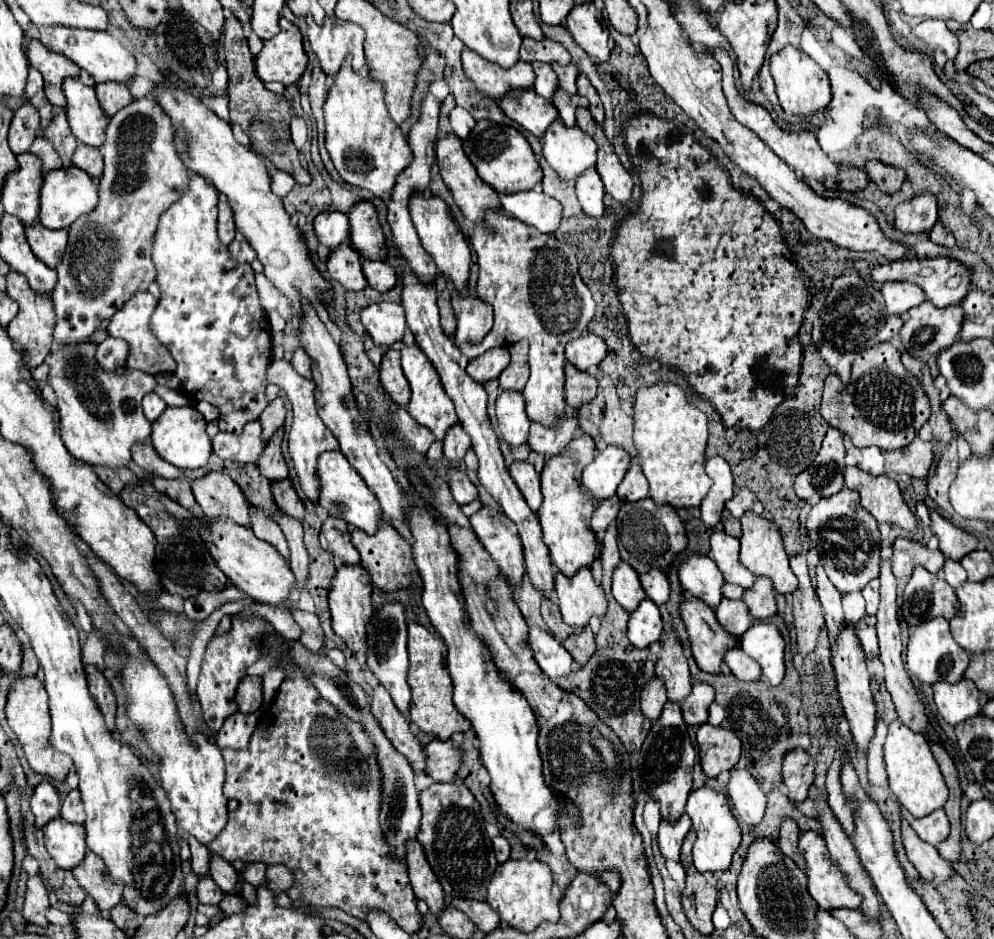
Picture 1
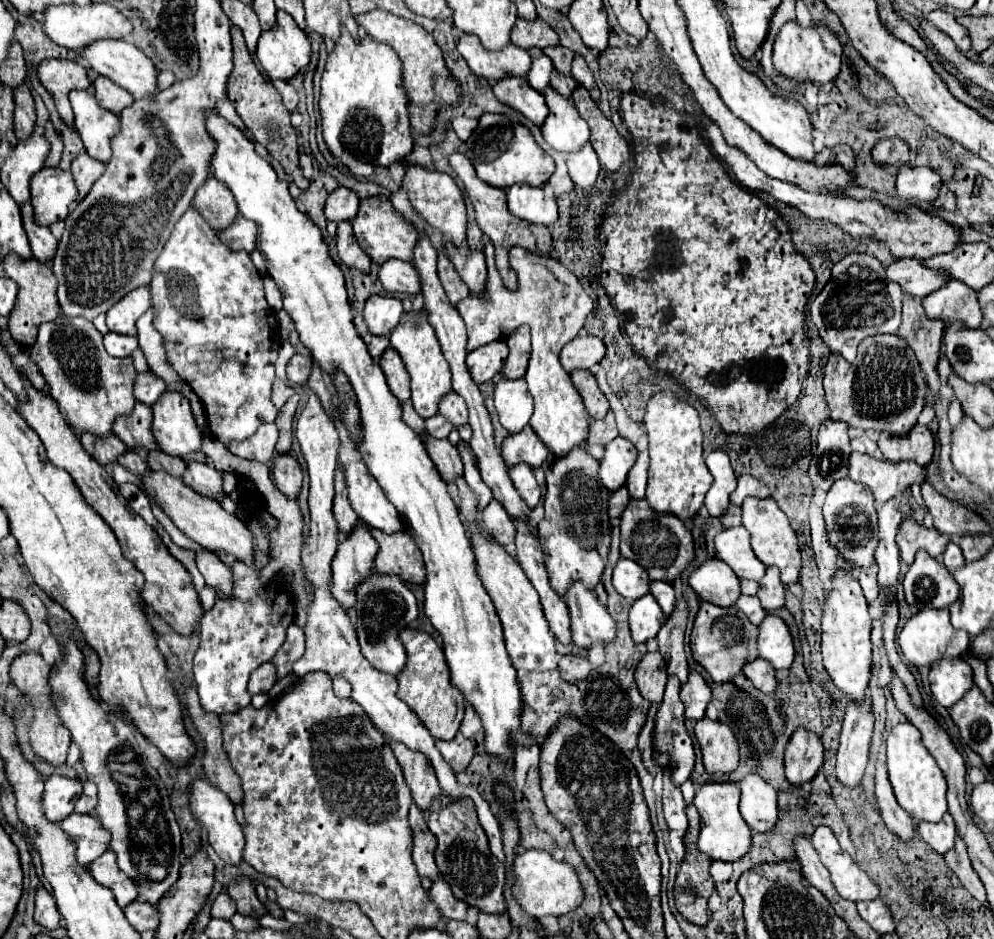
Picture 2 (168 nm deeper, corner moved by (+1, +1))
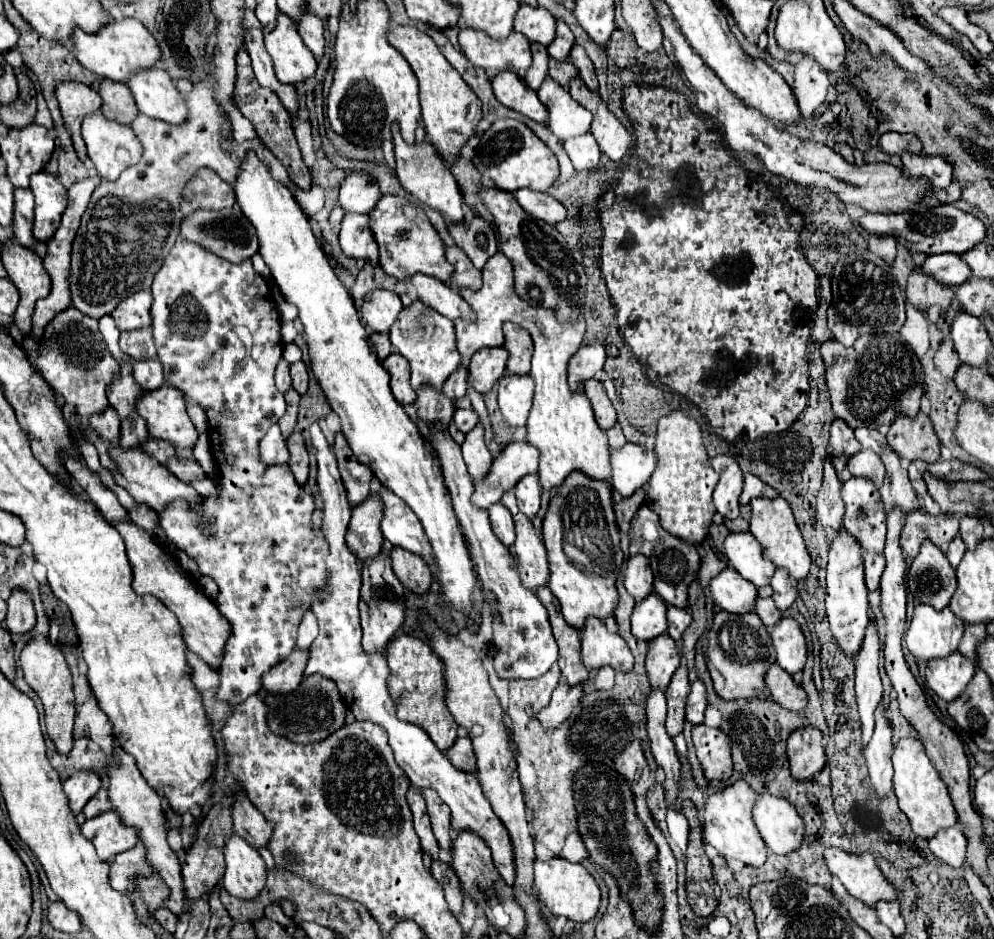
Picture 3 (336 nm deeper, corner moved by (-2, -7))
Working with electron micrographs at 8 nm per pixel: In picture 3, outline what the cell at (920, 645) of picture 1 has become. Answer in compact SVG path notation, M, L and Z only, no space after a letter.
M918 604L906 630L906 646L916 658L942 658L958 648L962 634L964 624L950 608L938 612L926 604Z

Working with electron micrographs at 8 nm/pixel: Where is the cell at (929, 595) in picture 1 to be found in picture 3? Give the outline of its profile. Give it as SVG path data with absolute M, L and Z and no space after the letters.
M930 540L922 544L920 554L912 560L908 570L908 588L918 602L930 604L936 610L950 604L956 590L954 568L946 560L944 552Z

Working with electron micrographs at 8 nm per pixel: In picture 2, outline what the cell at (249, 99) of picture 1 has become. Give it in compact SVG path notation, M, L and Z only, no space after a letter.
M231 26L231 38L233 38L233 72L227 80L227 96L233 102L239 118L245 122L245 126L251 130L255 142L259 142L285 170L285 174L291 176L291 180L305 190L309 186L309 180L303 176L299 168L299 144L297 134L289 122L289 110L283 106L283 98L277 92L277 88L261 76L257 66L253 64L251 54L247 52L247 44L243 44L243 34L239 28Z

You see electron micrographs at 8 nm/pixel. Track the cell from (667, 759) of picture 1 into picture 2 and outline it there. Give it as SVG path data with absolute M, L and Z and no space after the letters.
M671 676L665 688L665 698L657 710L655 728L653 728L655 756L663 752L671 756L671 766L673 766L671 780L675 780L677 786L689 780L695 766L695 750L685 728L683 702L679 700L679 688L681 688L679 680Z

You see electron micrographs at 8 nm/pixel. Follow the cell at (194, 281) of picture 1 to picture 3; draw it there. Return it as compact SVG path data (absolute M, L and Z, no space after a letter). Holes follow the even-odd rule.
M180 240L174 244L174 248L170 250L170 254L166 256L162 268L156 272L154 276L154 282L152 282L152 296L154 296L154 304L152 304L152 328L154 328L154 344L156 344L156 350L158 350L158 360L162 362L164 366L164 378L168 384L172 384L174 388L180 388L194 404L198 404L206 418L208 418L208 436L210 436L210 444L212 444L212 454L214 454L214 460L216 460L216 466L218 466L218 490L216 494L212 496L200 496L202 500L202 512L194 512L192 508L186 508L186 500L174 500L174 504L170 504L170 508L166 508L166 512L162 512L160 516L160 526L164 528L168 540L184 550L192 560L198 562L200 566L200 574L202 576L210 576L218 582L218 588L220 588L220 594L216 598L216 606L218 610L222 612L224 618L228 618L228 622L232 624L232 634L226 642L226 654L224 654L224 660L222 660L222 666L218 670L220 674L220 688L216 692L218 700L224 700L224 702L230 702L230 704L240 704L244 702L250 694L256 694L260 692L262 688L262 674L268 672L274 664L282 662L296 646L296 632L298 632L298 624L300 620L304 618L304 614L310 610L310 604L314 604L314 600L322 600L322 588L326 588L326 580L328 580L328 566L326 566L326 556L328 556L328 548L326 548L326 540L320 532L320 526L314 526L310 522L312 518L312 512L314 512L314 498L310 492L306 492L306 488L302 484L296 482L292 470L288 466L268 466L268 464L262 464L258 460L258 440L262 440L262 436L270 430L272 424L276 424L280 420L280 416L284 414L286 410L286 402L284 402L284 394L278 392L276 384L274 384L274 368L278 364L278 360L282 358L282 350L284 350L284 344L282 344L282 336L280 336L280 314L272 302L272 296L270 296L270 290L268 290L268 284L264 282L264 278L252 268L252 262L250 259L244 260L239 264L233 264L228 260L222 260L206 250L202 250L200 246L192 244L192 242L186 242L186 240ZM208 520L214 520L210 530L204 530L202 528L202 522L208 522Z

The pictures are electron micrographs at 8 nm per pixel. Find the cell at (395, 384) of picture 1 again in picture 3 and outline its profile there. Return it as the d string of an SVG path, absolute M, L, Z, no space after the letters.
M394 352L390 354L382 366L388 370L390 374L390 388L392 388L392 394L394 398L406 406L406 404L412 404L416 400L416 392L412 390L410 386L410 366L408 366L408 360L404 360L402 354Z

